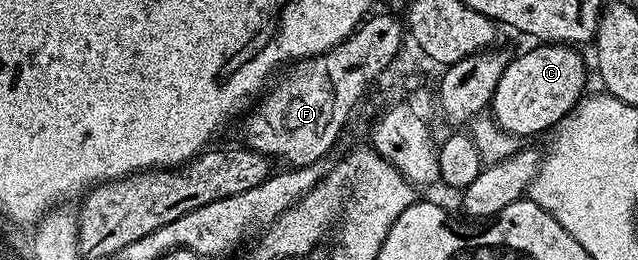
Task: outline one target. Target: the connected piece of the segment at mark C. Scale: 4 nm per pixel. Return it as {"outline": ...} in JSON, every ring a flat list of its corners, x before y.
{"outline":[[543,43,523,55,514,55,501,74,489,104,494,122,515,137,557,128,584,98,586,63,578,51,581,50,564,43]]}

